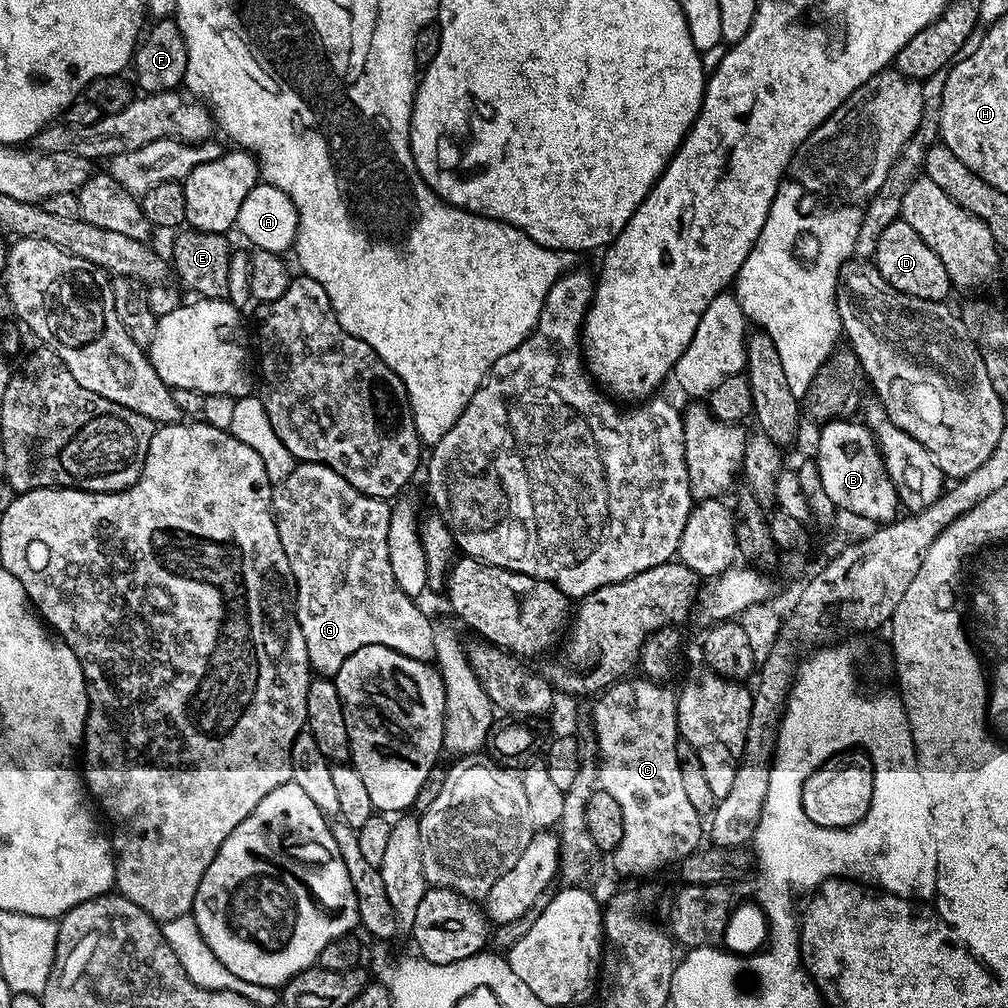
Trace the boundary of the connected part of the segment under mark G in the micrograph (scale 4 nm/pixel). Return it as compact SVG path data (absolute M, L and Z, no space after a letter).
M297 463L286 479L279 481L272 489L272 514L276 517L278 526L278 538L282 542L282 550L286 550L286 558L290 562L292 571L292 583L294 585L294 607L298 626L302 630L302 638L306 638L306 650L308 651L308 663L313 673L329 678L335 677L337 670L362 646L386 646L403 656L409 656L415 660L425 662L431 661L435 657L434 634L432 633L433 621L428 621L428 616L419 608L417 601L408 596L394 582L394 570L390 570L390 546L388 545L388 535L390 534L390 518L392 517L392 508L387 503L373 496L362 494L342 478L334 470L330 470L321 464Z

